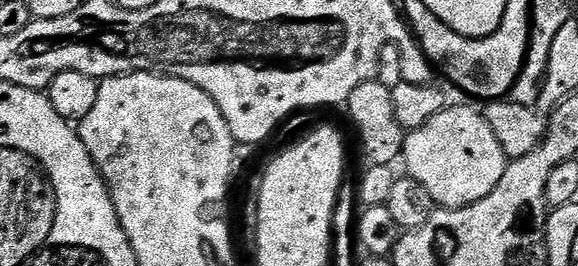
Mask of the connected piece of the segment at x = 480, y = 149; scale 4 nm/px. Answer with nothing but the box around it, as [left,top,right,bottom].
[402,106,510,208]

